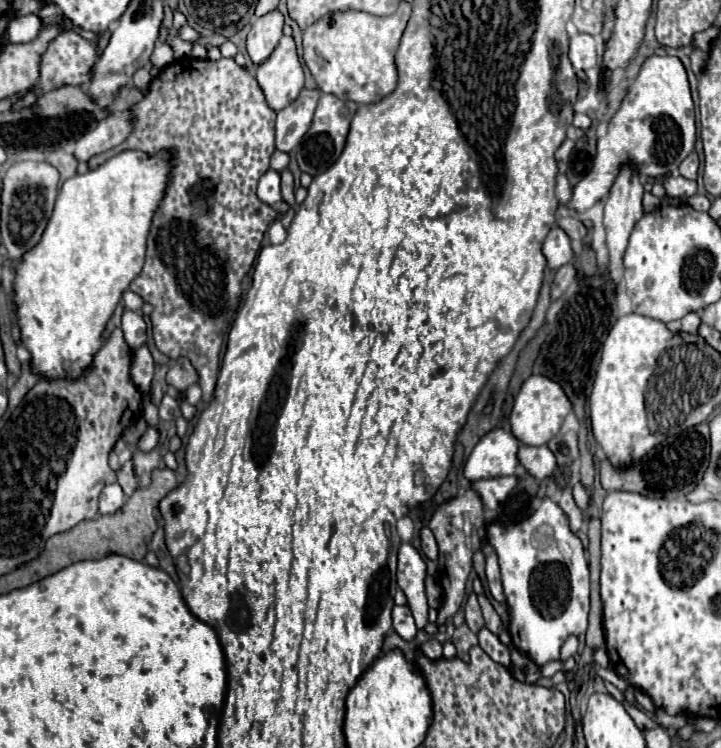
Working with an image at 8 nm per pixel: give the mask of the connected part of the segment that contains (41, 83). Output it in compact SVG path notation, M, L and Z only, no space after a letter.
M63 26L63 32L49 44L41 60L41 76L35 86L51 92L65 82L71 86L87 84L91 64L95 64L95 46L77 32Z

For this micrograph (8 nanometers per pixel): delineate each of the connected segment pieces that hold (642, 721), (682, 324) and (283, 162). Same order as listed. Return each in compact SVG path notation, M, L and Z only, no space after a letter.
M623 699L621 703L625 706L627 712L631 714L631 718L635 720L635 724L637 724L641 730L647 730L647 728L655 728L655 726L659 726L653 718L647 718L645 712L641 712L639 708L635 708L635 706L628 703L626 699Z
M689 312L687 316L675 320L675 322L669 322L667 326L671 328L671 332L689 332L689 334L695 334L697 328L701 324L701 316L697 312Z
M275 150L273 156L271 156L271 170L281 172L283 168L287 168L287 164L289 164L289 156L285 152L281 152L281 150Z

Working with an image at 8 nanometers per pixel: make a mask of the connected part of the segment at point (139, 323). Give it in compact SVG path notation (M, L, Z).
M125 310L123 312L121 330L125 334L125 342L129 344L129 348L135 350L135 348L139 348L139 346L145 344L145 338L147 338L145 330L147 330L147 326L145 326L145 320L143 320L143 316L139 312Z

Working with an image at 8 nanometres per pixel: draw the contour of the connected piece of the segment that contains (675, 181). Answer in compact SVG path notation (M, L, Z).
M667 176L663 180L663 186L665 186L669 198L679 198L679 200L687 200L687 198L695 196L695 192L697 192L697 182L687 180L683 176Z

